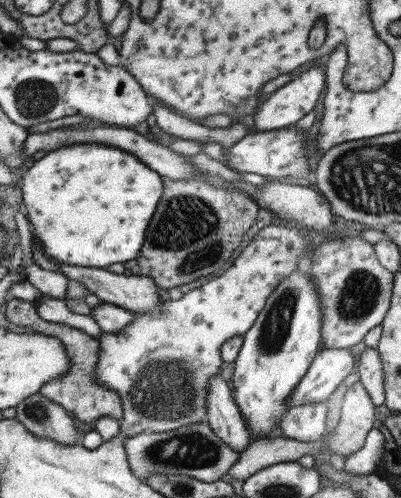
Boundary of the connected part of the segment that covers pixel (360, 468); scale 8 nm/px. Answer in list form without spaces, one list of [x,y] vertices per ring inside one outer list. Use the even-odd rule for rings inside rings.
[[[371,429],[364,438],[364,444],[355,453],[347,455],[339,462],[339,469],[352,475],[368,475],[377,472],[378,460],[382,455],[379,432]]]

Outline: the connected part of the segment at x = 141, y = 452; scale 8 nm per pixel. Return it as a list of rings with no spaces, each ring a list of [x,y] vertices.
[[[206,420],[169,432],[131,434],[125,441],[130,467],[137,478],[147,482],[152,474],[183,474],[205,482],[225,480],[228,470],[240,459],[241,451],[231,449]]]

